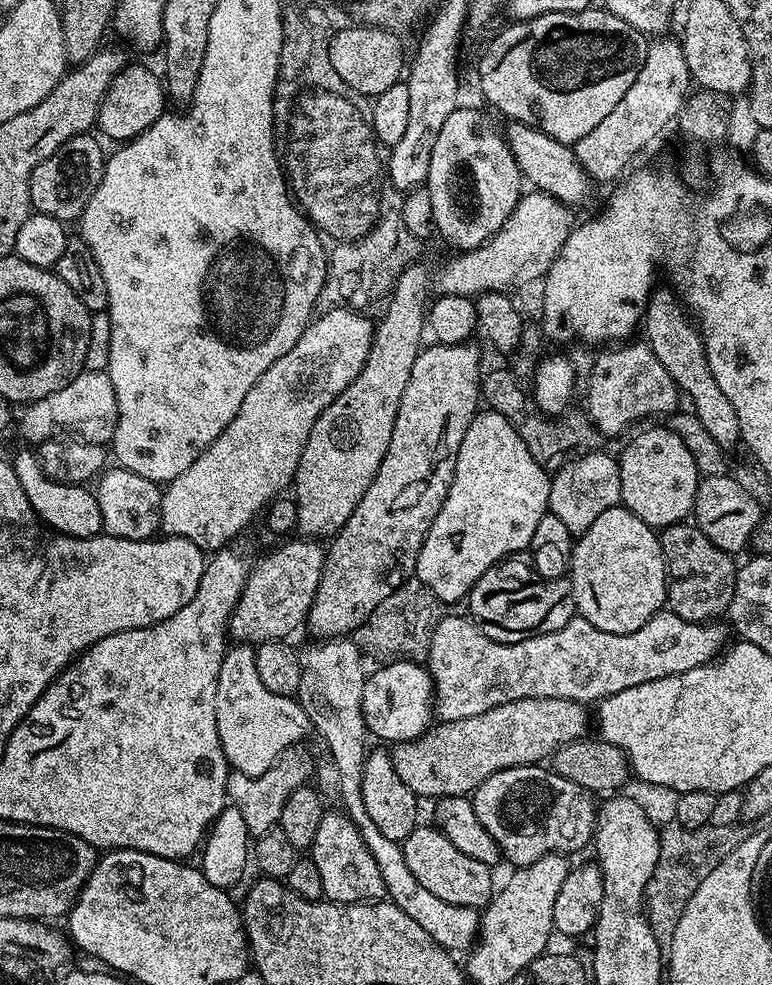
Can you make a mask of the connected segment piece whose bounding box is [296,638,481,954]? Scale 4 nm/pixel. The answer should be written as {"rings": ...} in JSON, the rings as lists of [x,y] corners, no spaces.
{"rings":[[[320,638],[308,649],[300,652],[300,681],[296,696],[300,705],[310,718],[315,735],[321,736],[336,764],[336,780],[338,794],[343,805],[342,811],[349,816],[362,834],[362,842],[366,842],[366,850],[374,854],[374,862],[378,862],[378,874],[382,874],[384,891],[387,899],[398,906],[398,910],[406,910],[436,944],[441,944],[453,954],[467,953],[476,943],[480,931],[481,913],[470,906],[458,906],[454,902],[446,902],[438,898],[406,866],[404,849],[401,841],[386,838],[382,830],[366,814],[366,804],[362,797],[362,770],[368,753],[367,740],[370,733],[362,718],[362,690],[366,679],[365,661],[360,648],[352,638]]]}

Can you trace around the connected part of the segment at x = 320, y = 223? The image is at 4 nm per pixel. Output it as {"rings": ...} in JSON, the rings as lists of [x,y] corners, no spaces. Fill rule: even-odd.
{"rings":[[[313,90],[299,98],[288,120],[288,145],[282,148],[282,164],[291,195],[305,216],[325,237],[347,242],[359,239],[375,226],[382,209],[380,180],[382,184],[382,152],[372,134],[372,127],[355,106],[330,90]]]}

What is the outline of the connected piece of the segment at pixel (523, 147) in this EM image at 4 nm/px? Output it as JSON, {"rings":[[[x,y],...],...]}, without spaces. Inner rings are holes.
{"rings":[[[509,123],[506,128],[506,139],[514,158],[518,162],[518,170],[525,181],[528,180],[533,189],[545,192],[554,198],[558,198],[564,204],[577,206],[588,200],[588,195],[594,189],[593,181],[585,176],[580,169],[580,163],[576,160],[575,151],[569,145],[558,142],[547,136],[545,132],[539,132],[525,124]]]}

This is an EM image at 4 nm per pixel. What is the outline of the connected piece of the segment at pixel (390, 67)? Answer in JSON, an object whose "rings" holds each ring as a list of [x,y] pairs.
{"rings":[[[349,26],[334,34],[330,42],[330,66],[338,74],[343,87],[348,87],[360,96],[374,98],[382,94],[382,90],[390,90],[390,86],[401,83],[406,56],[404,60],[404,48],[400,40],[401,37],[395,32]]]}

